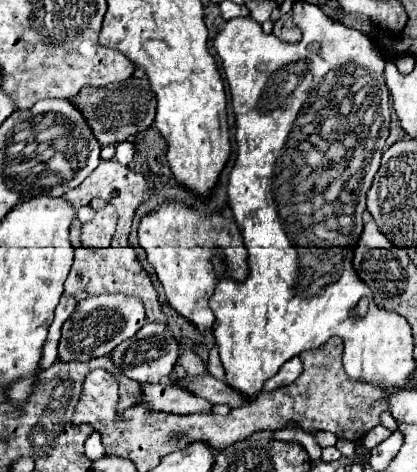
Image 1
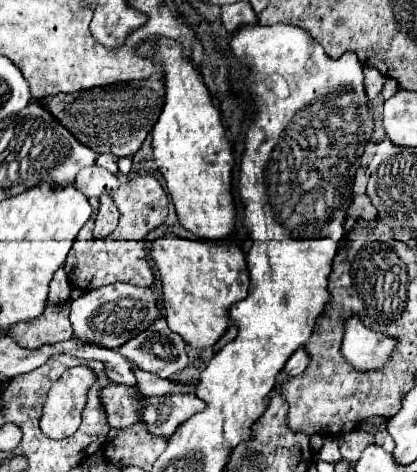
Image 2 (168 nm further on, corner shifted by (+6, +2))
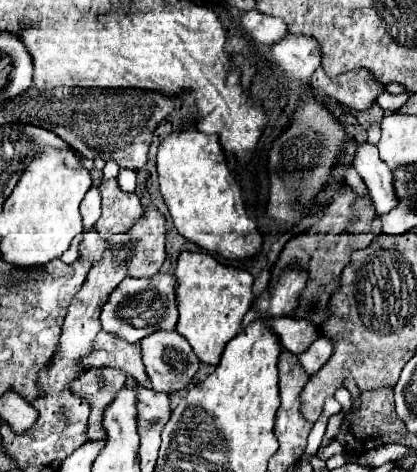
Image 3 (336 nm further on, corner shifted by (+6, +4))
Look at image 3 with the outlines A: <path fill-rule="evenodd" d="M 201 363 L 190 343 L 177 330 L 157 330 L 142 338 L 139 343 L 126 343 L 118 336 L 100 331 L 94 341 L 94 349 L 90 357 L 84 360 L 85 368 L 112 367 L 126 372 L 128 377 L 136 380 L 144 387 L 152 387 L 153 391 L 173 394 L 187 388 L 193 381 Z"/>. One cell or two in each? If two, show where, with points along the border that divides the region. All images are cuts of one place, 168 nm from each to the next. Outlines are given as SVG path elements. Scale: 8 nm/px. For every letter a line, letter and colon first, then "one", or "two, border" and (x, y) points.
A: two, border (139, 343), (140, 357), (149, 386)

